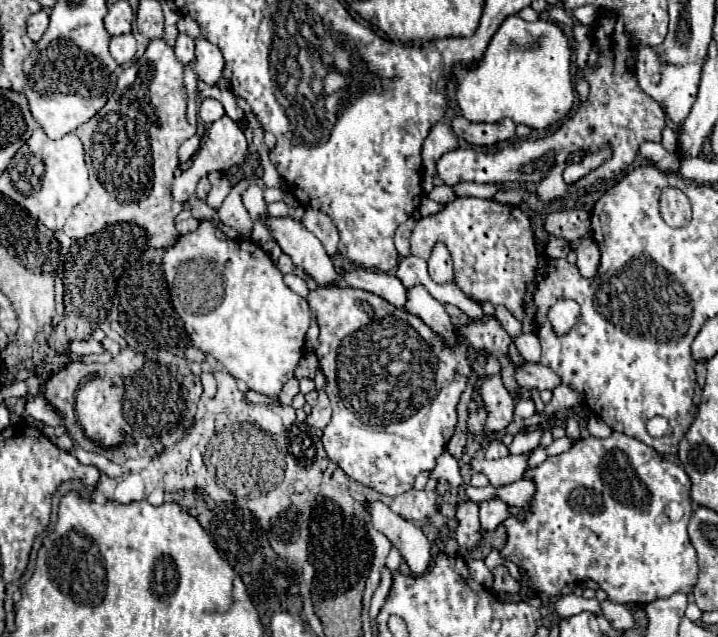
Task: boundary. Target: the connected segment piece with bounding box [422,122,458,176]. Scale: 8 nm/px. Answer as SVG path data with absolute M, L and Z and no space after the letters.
M438 122L432 126L430 134L426 136L424 140L424 146L422 146L422 164L424 164L424 172L434 176L436 174L436 162L442 154L450 152L450 150L456 150L458 148L458 138L452 130L450 124L444 124L444 122Z

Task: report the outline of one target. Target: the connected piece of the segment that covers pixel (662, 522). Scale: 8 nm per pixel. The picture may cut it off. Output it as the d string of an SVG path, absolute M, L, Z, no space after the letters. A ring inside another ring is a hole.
M612 432L612 436L608 438L584 438L584 440L576 440L576 444L558 456L548 456L540 466L536 468L526 468L524 478L534 480L536 486L536 494L532 496L530 502L530 510L526 512L524 508L516 508L516 506L508 506L508 518L502 522L502 526L506 528L506 544L500 550L500 556L514 562L520 570L524 570L526 578L530 580L530 586L536 590L536 594L542 600L542 606L550 604L552 596L558 596L560 590L564 588L564 584L570 582L584 582L584 580L594 580L600 584L600 588L608 594L608 600L616 602L616 604L650 604L658 598L668 598L676 592L684 592L690 594L692 588L696 586L696 578L698 578L698 564L696 564L696 550L690 544L686 526L688 520L692 516L692 500L690 500L690 478L684 472L682 466L668 462L664 458L658 456L658 452L650 446L646 446L644 442L632 438L632 436L624 436L622 432ZM524 514L524 518L520 520L518 516Z

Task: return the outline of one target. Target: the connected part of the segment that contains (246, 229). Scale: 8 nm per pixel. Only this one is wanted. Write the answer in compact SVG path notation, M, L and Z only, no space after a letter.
M244 178L244 180L240 180L238 184L234 184L232 190L230 190L230 194L226 196L224 204L222 204L220 210L218 210L220 220L222 220L226 226L238 230L240 236L244 236L244 238L248 238L250 232L252 232L252 218L248 216L248 212L246 212L246 208L244 208L242 194L244 194L244 188L250 188L250 186L252 186L252 182L254 182L254 180Z

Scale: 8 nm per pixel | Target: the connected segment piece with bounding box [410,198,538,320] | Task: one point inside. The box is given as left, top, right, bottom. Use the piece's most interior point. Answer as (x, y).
(492, 245)

